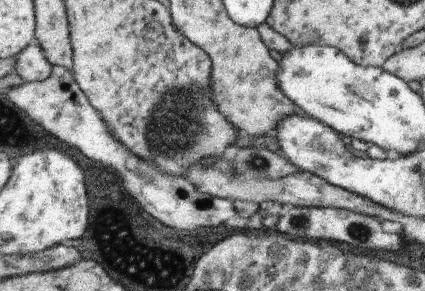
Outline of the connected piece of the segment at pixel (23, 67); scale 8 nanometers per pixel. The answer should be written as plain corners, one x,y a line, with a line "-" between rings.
37,40
19,53
17,58
16,74
25,83
47,80
54,71
54,66
51,65
46,52

